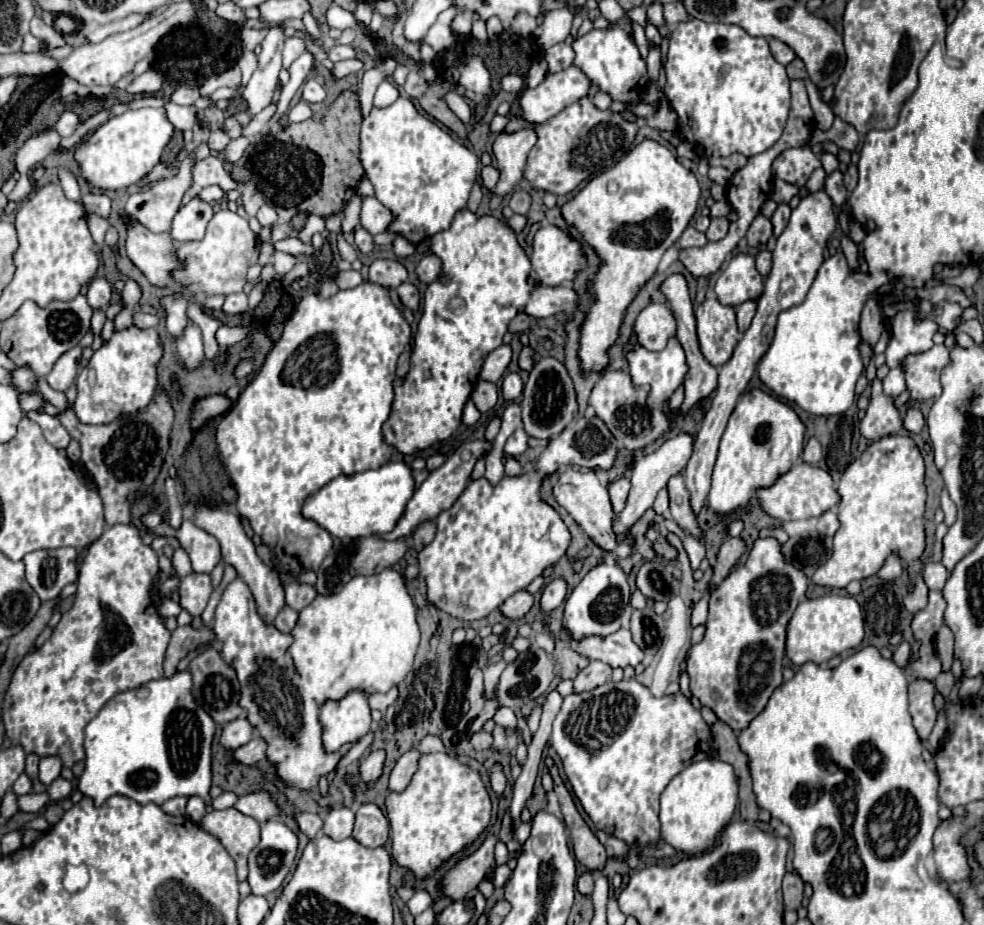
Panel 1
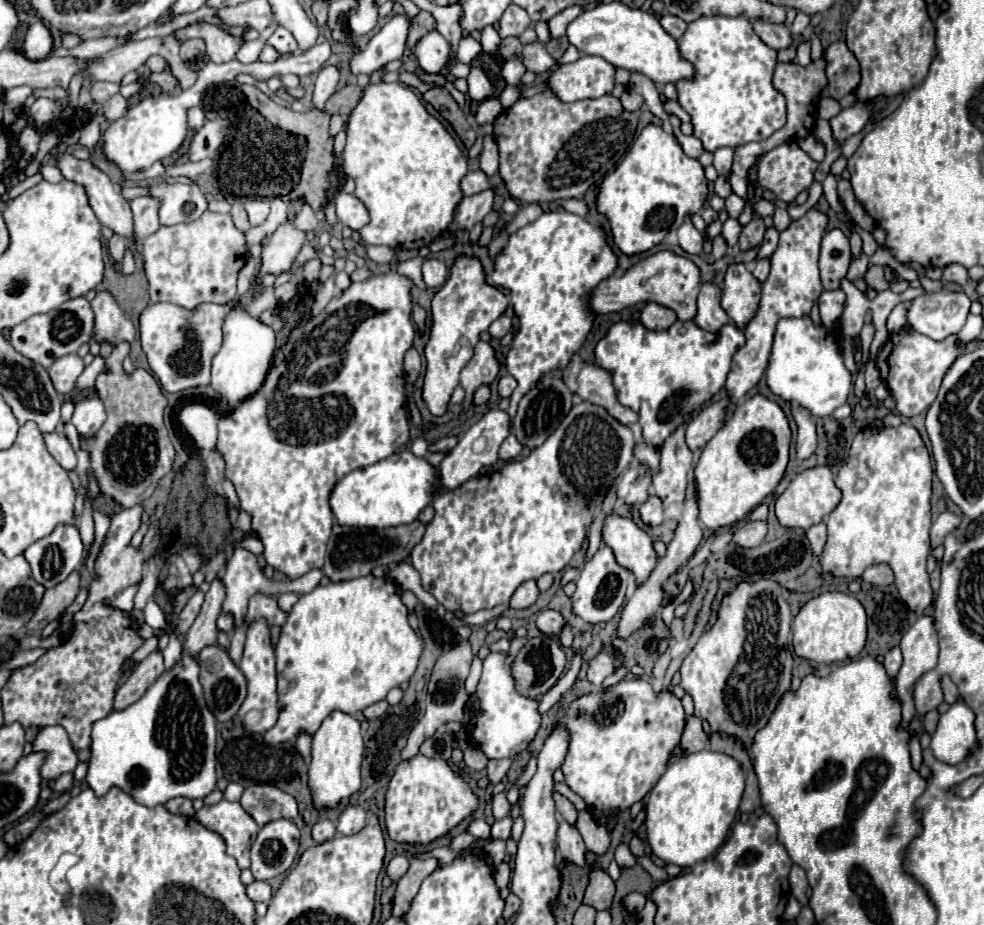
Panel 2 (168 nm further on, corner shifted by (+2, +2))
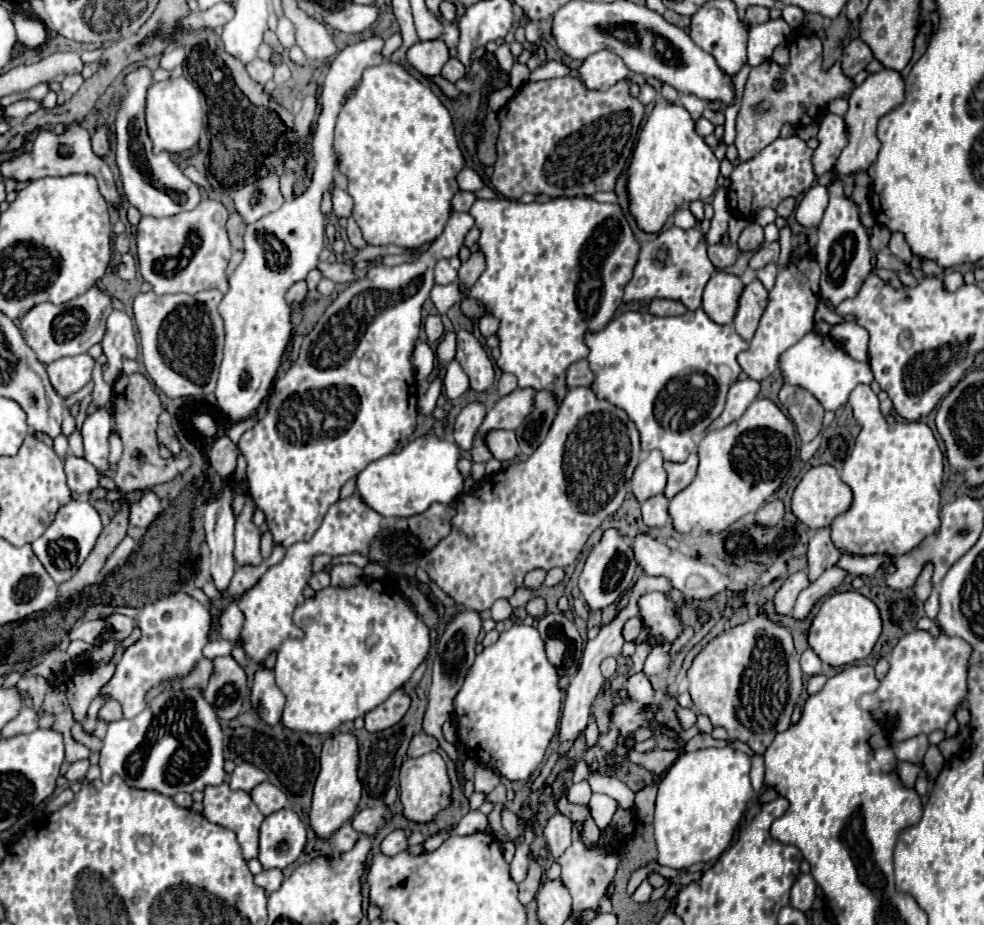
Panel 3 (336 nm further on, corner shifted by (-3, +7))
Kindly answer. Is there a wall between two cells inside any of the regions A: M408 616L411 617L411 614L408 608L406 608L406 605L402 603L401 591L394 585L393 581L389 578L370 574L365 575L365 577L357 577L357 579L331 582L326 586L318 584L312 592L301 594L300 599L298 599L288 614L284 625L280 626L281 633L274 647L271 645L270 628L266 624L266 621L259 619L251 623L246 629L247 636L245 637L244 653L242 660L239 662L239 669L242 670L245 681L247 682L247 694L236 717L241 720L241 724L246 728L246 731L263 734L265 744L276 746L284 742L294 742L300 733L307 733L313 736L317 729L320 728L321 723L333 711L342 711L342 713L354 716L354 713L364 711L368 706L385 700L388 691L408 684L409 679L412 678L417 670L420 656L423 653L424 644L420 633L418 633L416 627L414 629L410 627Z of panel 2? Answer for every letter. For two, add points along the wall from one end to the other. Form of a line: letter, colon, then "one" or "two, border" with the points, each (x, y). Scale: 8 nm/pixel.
A: two, border (274, 647), (278, 718), (263, 734)

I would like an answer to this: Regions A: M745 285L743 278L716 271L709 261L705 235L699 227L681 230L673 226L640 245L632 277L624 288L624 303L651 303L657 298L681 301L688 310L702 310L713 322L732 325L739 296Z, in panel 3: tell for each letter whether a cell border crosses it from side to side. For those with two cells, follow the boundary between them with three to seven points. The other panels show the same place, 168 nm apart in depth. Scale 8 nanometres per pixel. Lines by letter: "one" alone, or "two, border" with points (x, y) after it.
A: two, border (715, 270), (704, 285), (701, 294), (702, 306)

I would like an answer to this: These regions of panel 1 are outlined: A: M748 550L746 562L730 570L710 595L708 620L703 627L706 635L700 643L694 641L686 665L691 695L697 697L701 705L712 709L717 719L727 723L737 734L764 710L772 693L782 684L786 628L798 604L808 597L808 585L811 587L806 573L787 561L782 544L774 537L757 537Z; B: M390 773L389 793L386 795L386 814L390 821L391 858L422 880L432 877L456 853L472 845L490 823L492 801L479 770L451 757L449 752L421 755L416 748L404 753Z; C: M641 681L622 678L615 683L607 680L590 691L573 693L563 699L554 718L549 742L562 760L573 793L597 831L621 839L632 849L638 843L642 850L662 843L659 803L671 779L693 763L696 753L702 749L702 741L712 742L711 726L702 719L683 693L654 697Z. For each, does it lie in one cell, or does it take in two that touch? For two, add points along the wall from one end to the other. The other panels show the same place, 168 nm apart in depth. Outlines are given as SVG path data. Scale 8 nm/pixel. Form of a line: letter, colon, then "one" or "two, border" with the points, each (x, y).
A: one
B: two, border (421, 755), (417, 760), (417, 767), (405, 787), (401, 791), (389, 792)
C: one

